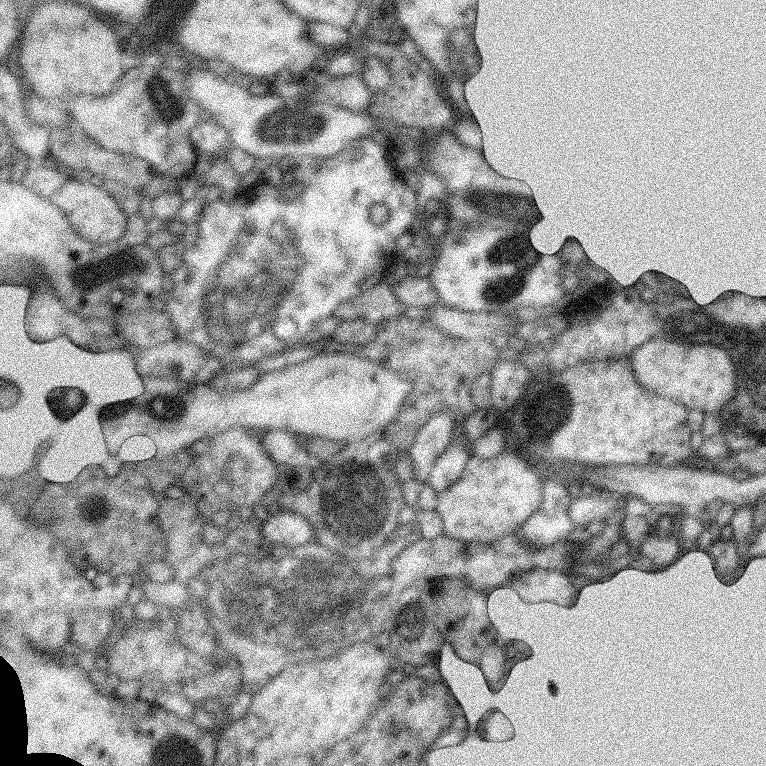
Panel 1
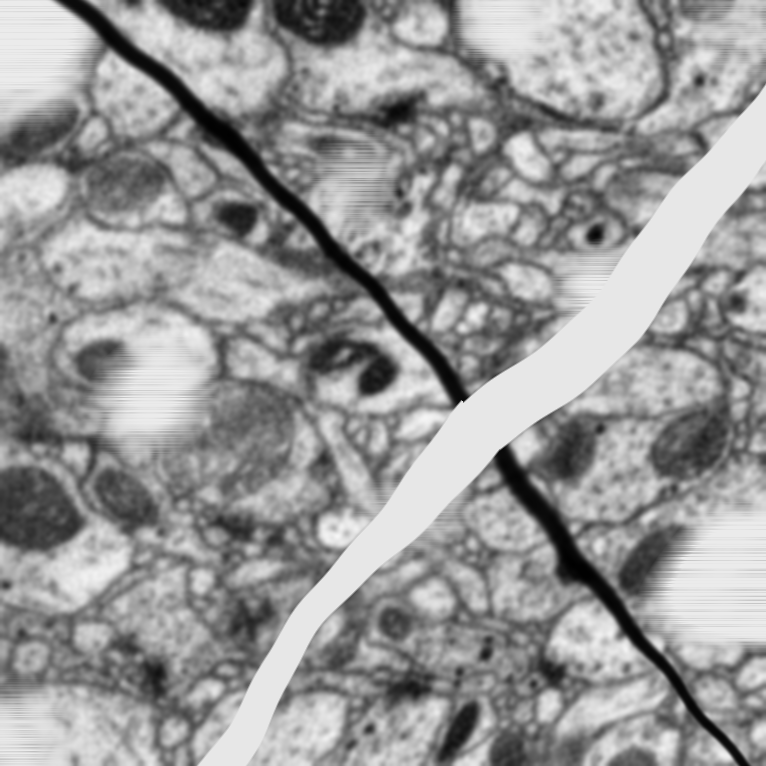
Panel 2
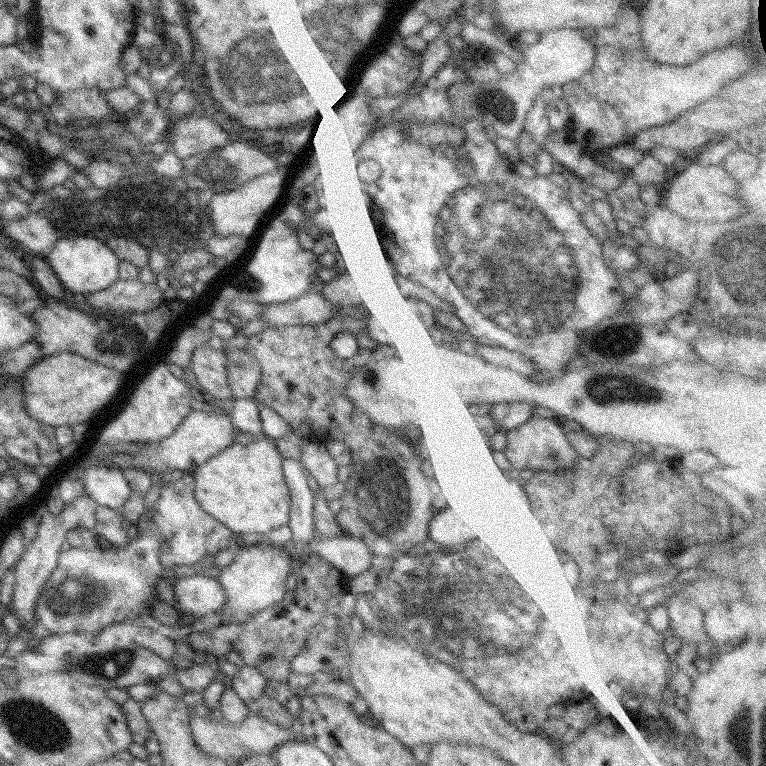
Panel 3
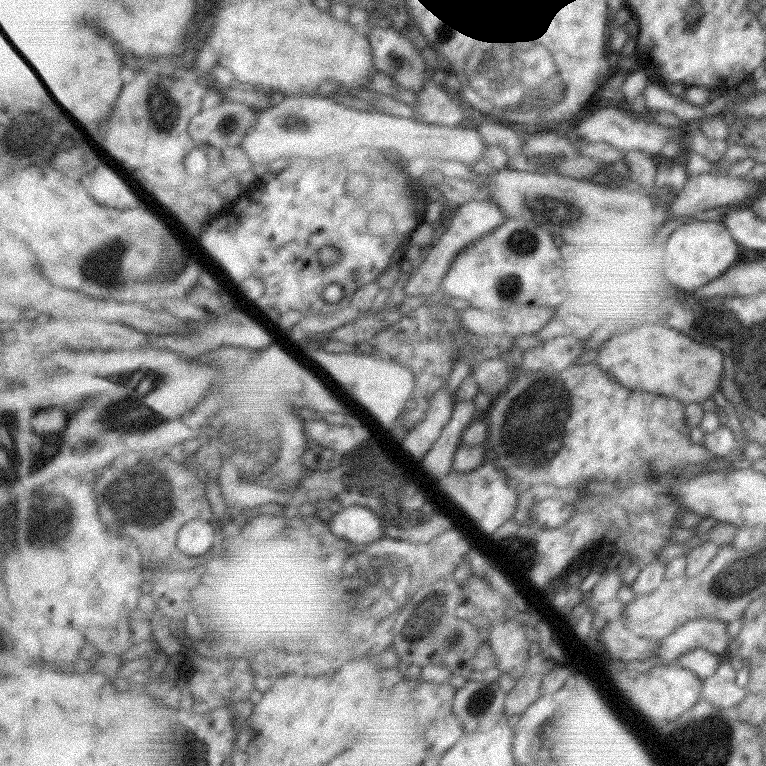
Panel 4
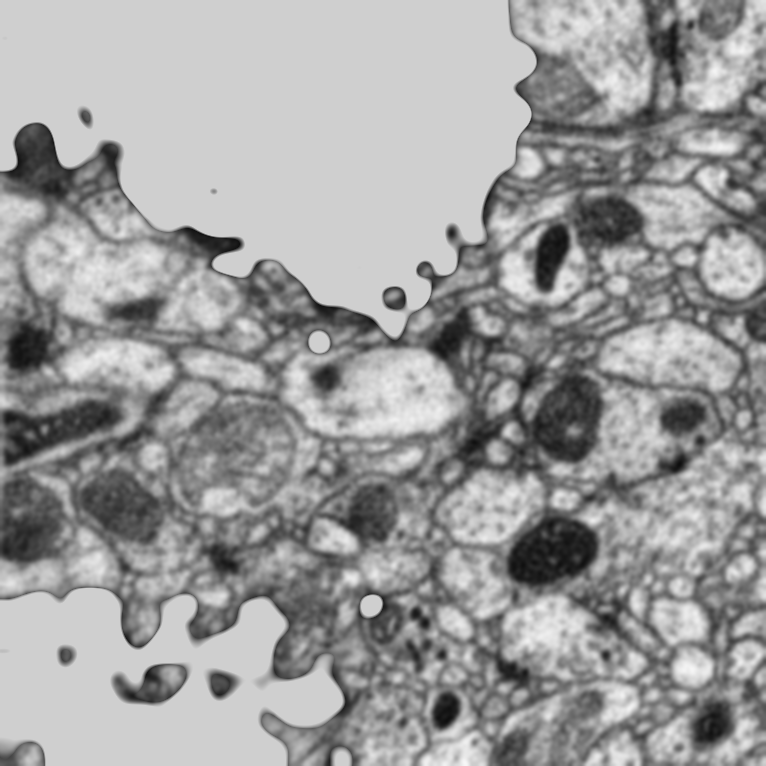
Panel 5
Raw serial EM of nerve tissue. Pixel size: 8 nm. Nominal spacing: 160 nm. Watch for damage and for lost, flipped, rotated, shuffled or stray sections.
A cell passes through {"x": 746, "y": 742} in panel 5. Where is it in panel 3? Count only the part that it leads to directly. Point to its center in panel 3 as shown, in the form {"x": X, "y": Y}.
{"x": 50, "y": 727}

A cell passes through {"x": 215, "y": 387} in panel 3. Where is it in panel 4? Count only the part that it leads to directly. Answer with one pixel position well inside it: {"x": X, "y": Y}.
{"x": 494, "y": 375}

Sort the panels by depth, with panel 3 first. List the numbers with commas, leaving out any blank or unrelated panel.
3, 1, 4, 5, 2

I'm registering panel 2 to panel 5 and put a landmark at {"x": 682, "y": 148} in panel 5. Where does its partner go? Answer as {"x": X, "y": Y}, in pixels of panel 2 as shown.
{"x": 659, "y": 136}

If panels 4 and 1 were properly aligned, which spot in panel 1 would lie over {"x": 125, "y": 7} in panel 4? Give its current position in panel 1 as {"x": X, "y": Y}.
{"x": 132, "y": 11}

